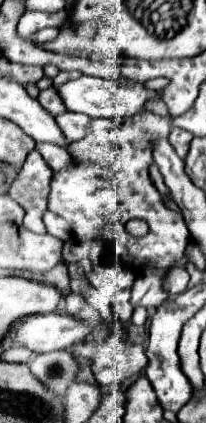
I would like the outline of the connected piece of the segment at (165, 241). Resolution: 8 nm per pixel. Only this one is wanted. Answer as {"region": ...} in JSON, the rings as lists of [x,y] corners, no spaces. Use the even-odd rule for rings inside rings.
{"region":[[[150,112],[132,118],[92,120],[86,138],[70,144],[70,154],[74,162],[66,170],[56,172],[52,178],[48,210],[56,212],[58,216],[70,222],[71,239],[76,238],[75,240],[78,240],[74,241],[76,244],[86,242],[86,255],[90,255],[90,261],[93,252],[104,251],[104,245],[99,244],[104,244],[106,238],[116,240],[116,244],[122,250],[128,250],[128,254],[122,252],[124,265],[98,263],[95,264],[95,269],[86,269],[86,271],[79,263],[67,265],[72,292],[81,294],[88,304],[100,304],[99,293],[102,296],[105,294],[110,296],[110,290],[118,292],[115,287],[131,289],[134,282],[130,286],[124,284],[124,280],[128,278],[126,270],[134,272],[136,276],[134,270],[174,266],[174,262],[178,262],[178,258],[182,258],[184,254],[182,246],[186,246],[190,238],[184,218],[182,214],[176,214],[164,206],[160,192],[156,190],[148,174],[148,168],[152,164],[150,146],[154,146],[154,138],[166,138],[168,134],[170,134],[170,116],[166,118]],[[132,218],[140,218],[148,222],[150,230],[144,238],[134,238],[126,234],[124,226]],[[106,232],[122,232],[122,234],[106,234]],[[86,274],[90,274],[90,278],[98,278],[96,284],[88,280]],[[107,286],[114,286],[114,289],[109,290],[110,287]]]}

